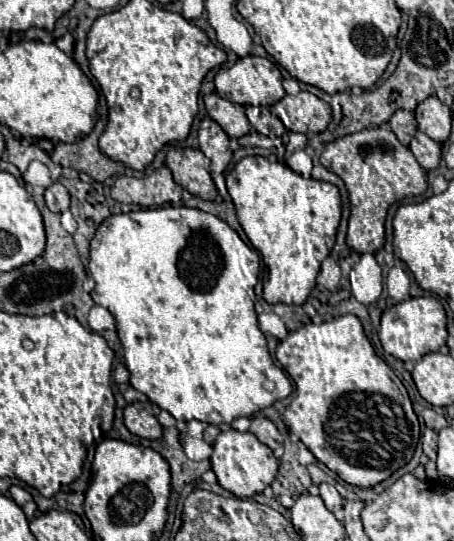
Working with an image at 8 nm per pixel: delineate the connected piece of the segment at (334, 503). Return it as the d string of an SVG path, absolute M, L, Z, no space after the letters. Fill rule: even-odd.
M319 484L319 488L321 488L321 498L323 498L325 506L331 512L339 512L343 508L343 498L337 492L337 488L333 484Z

